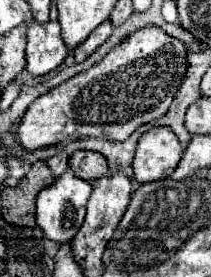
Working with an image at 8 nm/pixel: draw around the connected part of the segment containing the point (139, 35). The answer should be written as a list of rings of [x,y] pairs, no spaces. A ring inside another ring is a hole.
[[[144,26],[112,48],[98,64],[36,98],[20,122],[16,122],[16,142],[34,152],[68,138],[108,138],[126,140],[138,126],[162,118],[186,74],[188,48],[166,36],[158,26]]]

